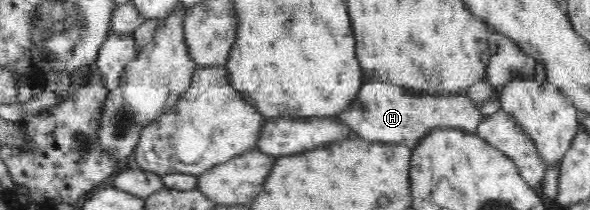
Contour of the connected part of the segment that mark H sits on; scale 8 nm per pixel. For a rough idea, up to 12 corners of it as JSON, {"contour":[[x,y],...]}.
{"contour":[[372,79],[346,113],[368,141],[415,148],[432,129],[476,134],[464,95],[416,97]]}

